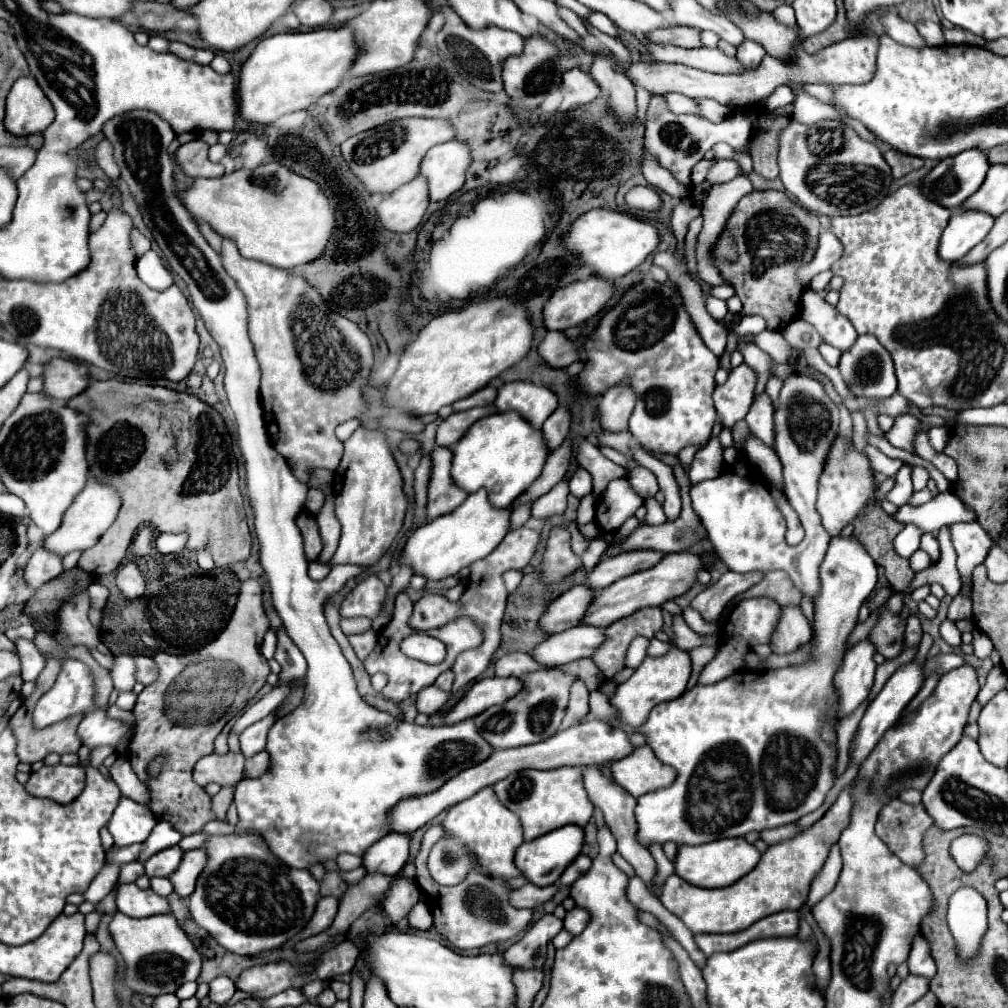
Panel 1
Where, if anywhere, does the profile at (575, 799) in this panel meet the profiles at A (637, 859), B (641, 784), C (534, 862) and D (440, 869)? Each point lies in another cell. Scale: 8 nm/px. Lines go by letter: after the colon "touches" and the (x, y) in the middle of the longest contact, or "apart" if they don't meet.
A: touches (585, 788)
B: apart
C: touches (554, 830)
D: touches (509, 810)

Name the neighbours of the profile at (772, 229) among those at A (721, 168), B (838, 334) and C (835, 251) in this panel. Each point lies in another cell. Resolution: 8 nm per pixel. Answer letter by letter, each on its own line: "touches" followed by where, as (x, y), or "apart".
A: apart
B: touches (800, 302)
C: touches (807, 263)

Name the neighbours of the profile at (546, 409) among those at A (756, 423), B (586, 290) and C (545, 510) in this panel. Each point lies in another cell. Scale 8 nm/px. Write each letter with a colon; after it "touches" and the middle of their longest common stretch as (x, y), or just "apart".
A: apart
B: apart
C: apart

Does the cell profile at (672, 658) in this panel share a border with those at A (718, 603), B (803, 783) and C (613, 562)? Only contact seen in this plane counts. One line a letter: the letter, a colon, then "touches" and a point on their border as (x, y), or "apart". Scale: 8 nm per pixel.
A: apart
B: touches (658, 704)
C: apart

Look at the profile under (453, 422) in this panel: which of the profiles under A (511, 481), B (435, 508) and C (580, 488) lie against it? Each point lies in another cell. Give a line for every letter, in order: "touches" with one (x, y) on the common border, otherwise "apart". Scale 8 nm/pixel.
A: touches (472, 425)
B: touches (444, 446)
C: apart

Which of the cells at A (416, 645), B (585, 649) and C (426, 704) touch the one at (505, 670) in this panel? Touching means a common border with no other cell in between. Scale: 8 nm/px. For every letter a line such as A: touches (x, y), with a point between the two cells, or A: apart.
A: apart
B: touches (536, 659)
C: apart

